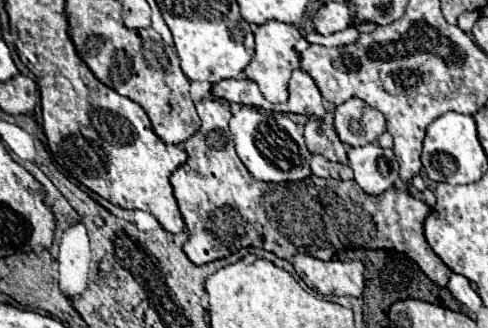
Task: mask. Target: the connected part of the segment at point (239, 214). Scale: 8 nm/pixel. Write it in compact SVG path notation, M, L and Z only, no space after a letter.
M203 99L195 107L201 117L201 129L185 141L185 151L189 159L171 175L175 199L183 213L185 225L189 229L189 241L183 245L183 251L195 265L203 265L227 257L229 253L249 245L271 251L281 259L289 259L297 253L305 253L321 261L329 261L337 251L343 249L357 249L357 247L393 249L417 261L421 271L435 285L447 287L451 271L429 249L423 237L423 221L431 211L429 205L415 199L409 191L397 187L391 187L381 195L365 195L365 191L361 191L361 187L357 187L353 179L343 181L343 179L321 179L317 175L309 175L301 181L287 181L287 183L257 181L237 157L235 145L231 141L231 133L229 133L231 111L217 99Z

